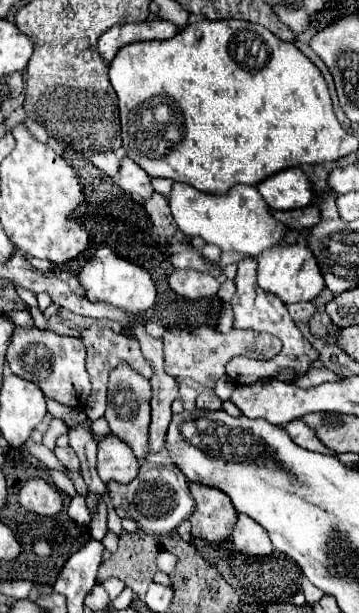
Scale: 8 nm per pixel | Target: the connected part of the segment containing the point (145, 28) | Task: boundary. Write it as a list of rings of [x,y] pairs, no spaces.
[[[145,21],[145,23],[127,23],[127,25],[115,25],[107,29],[99,37],[97,51],[101,59],[109,65],[115,57],[115,53],[129,43],[135,41],[151,41],[151,39],[169,39],[179,31],[177,25],[169,21]]]

